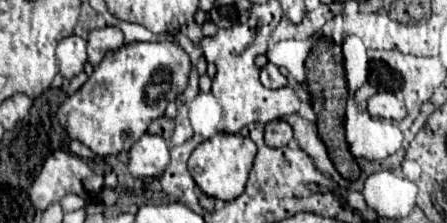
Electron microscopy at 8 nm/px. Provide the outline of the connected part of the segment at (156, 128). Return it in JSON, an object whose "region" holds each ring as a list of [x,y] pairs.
{"region":[[[161,116],[161,118],[157,118],[157,120],[153,120],[153,124],[149,126],[149,134],[159,134],[159,136],[165,136],[165,140],[169,140],[171,138],[171,134],[173,134],[173,128],[175,128],[175,122],[171,120],[171,118],[167,118],[167,116]]]}

